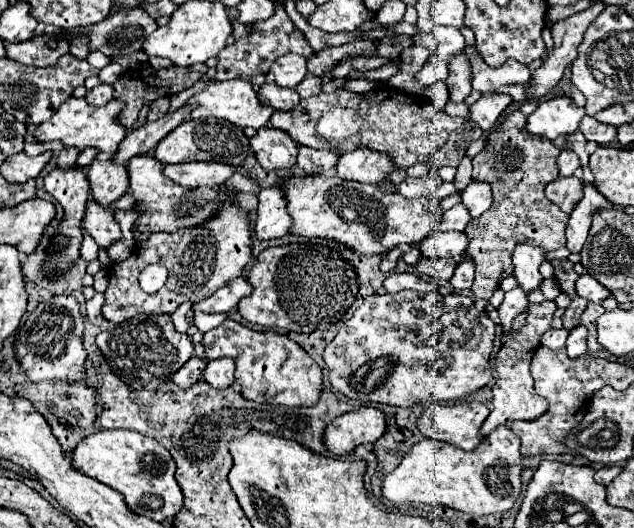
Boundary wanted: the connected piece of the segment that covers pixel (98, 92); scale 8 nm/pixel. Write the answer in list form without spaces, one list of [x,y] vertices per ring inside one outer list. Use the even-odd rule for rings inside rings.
[[[99,83],[99,85],[93,87],[91,91],[87,91],[85,99],[87,99],[93,107],[107,105],[107,103],[113,99],[113,85],[109,85],[109,83]]]

